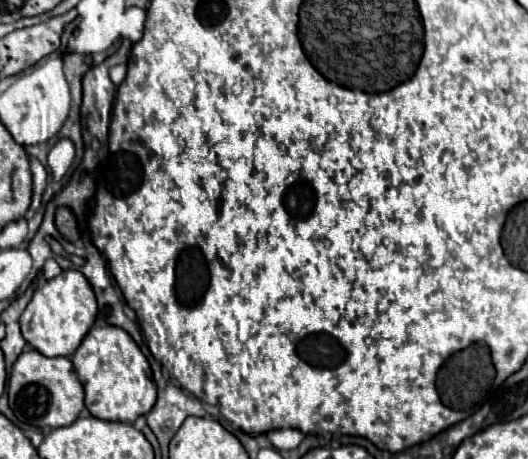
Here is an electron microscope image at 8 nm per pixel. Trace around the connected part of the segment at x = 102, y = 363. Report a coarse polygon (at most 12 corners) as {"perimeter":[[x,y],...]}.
{"perimeter":[[124,329],[72,355],[86,409],[134,423],[154,407],[150,363]]}

